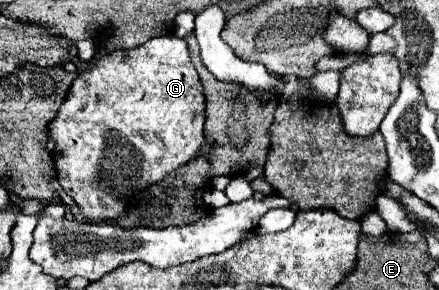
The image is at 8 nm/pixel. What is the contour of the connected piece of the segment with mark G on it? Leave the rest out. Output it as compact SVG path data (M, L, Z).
M174 34L98 58L94 68L78 74L56 118L48 126L54 140L52 158L62 190L90 220L120 216L130 196L162 180L198 154L204 142L204 104L202 82L190 62L188 46Z

